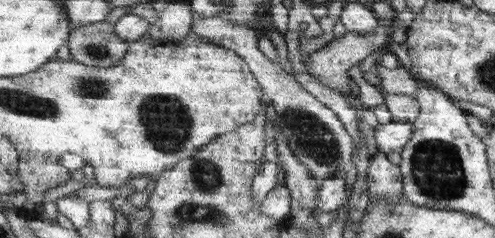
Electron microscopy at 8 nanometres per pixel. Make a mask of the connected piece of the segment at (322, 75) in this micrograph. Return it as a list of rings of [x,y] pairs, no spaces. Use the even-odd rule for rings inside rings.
[[[381,22],[376,31],[371,34],[357,34],[356,32],[347,31],[343,37],[333,38],[321,49],[305,56],[304,64],[307,72],[317,78],[321,84],[340,92],[342,96],[351,96],[351,88],[349,88],[349,80],[353,79],[349,74],[351,66],[365,60],[377,48],[379,54],[386,50],[387,43],[391,40],[390,26],[389,23]]]

